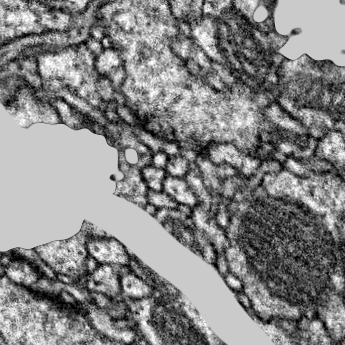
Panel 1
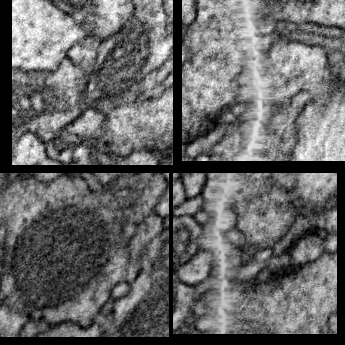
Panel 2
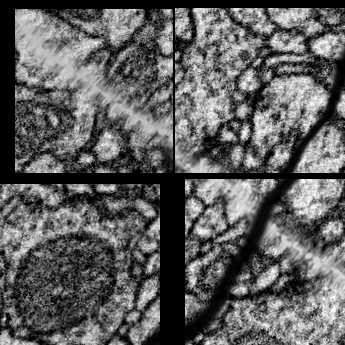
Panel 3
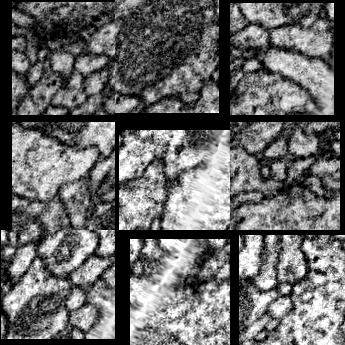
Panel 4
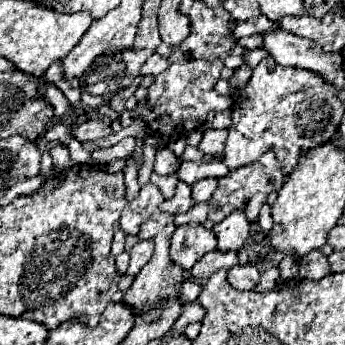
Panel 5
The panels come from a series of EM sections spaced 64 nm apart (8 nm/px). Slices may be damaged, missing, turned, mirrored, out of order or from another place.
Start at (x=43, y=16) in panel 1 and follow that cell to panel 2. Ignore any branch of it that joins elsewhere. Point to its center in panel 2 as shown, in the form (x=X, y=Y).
(x=295, y=12)

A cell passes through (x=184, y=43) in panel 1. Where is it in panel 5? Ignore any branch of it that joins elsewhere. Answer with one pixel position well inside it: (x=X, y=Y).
(x=156, y=64)

